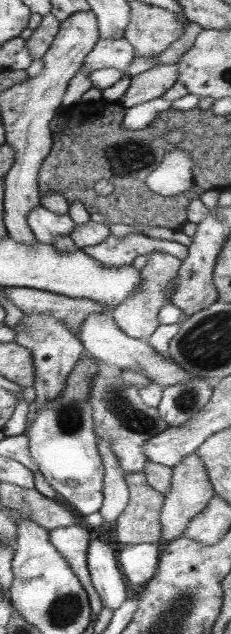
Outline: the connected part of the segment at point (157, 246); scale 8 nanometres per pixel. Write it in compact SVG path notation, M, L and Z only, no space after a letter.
M110 234L105 242L100 242L96 246L81 247L81 249L94 260L101 262L103 266L122 268L130 266L137 256L153 251L171 254L180 261L186 260L188 247L189 245L184 243L148 238L142 234L130 234L122 238Z

